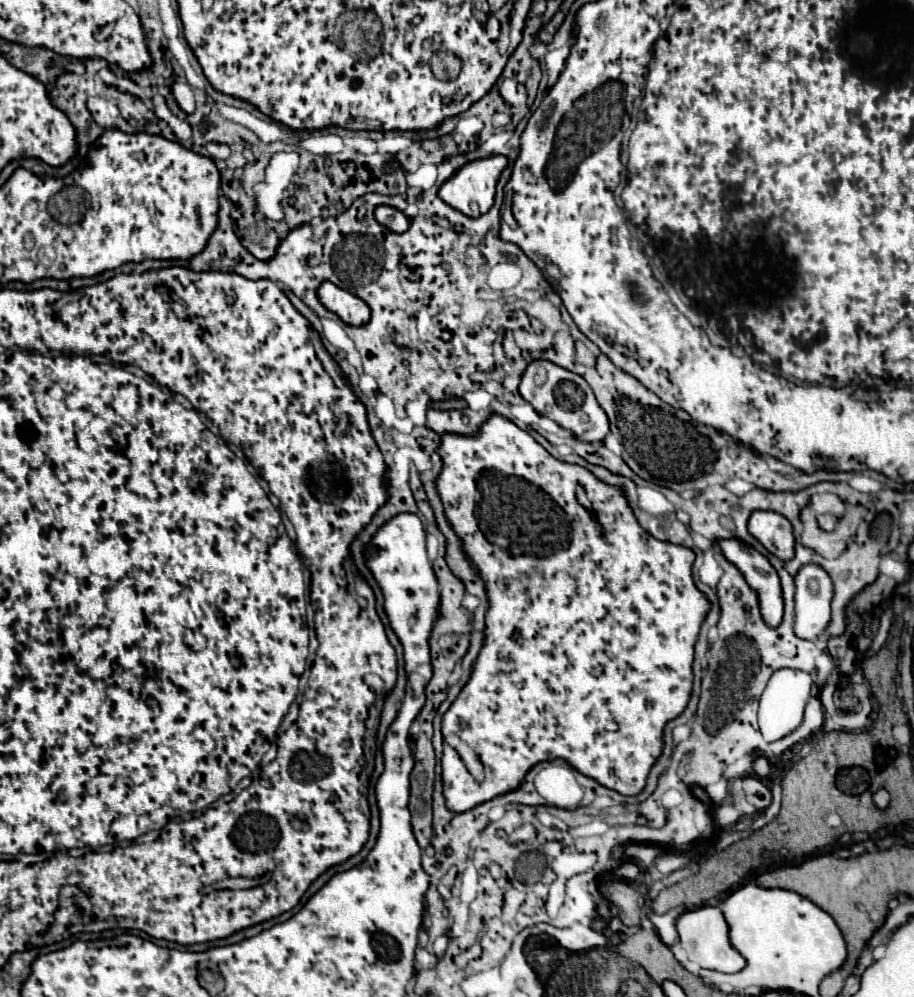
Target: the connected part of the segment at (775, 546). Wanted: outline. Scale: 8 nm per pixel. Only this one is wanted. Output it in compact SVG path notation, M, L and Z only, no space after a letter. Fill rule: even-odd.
M754 511L748 521L748 531L778 559L790 561L794 557L796 537L786 517L774 511Z

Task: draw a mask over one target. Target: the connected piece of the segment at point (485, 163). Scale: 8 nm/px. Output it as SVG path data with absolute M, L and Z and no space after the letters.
M504 155L472 161L440 187L438 197L468 217L480 217L492 207L496 183L506 165Z

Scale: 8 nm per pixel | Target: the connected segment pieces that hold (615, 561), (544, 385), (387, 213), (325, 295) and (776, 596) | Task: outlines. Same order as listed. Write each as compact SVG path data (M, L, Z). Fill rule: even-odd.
M494 413L480 425L478 435L444 433L440 439L438 453L444 465L440 475L436 477L436 487L438 487L440 501L444 505L446 519L452 531L464 543L462 547L464 555L468 557L470 565L474 565L474 571L478 573L478 577L486 583L486 595L488 595L482 649L472 665L468 683L462 687L462 691L458 693L458 697L454 699L454 703L450 705L450 709L442 719L442 735L448 737L450 733L454 733L460 739L464 739L476 751L480 763L484 765L486 779L484 783L478 783L466 771L456 749L444 743L444 755L442 755L444 791L442 793L446 799L446 807L452 813L464 813L498 795L516 791L524 781L524 775L536 763L554 761L554 759L568 761L572 769L598 781L606 789L618 791L622 795L638 795L646 785L652 765L662 755L662 749L664 749L662 737L664 737L666 723L676 719L688 705L688 699L692 693L694 643L700 633L700 621L704 621L704 617L712 607L708 597L702 591L698 591L692 579L692 563L696 559L694 551L688 547L666 543L652 537L646 529L638 525L636 515L628 505L628 499L624 497L620 487L614 487L596 479L588 469L580 465L570 465L552 457L540 443L536 443L536 439L530 433L522 431L518 425L514 425L510 419L498 413Z
M536 359L522 373L522 381L518 387L520 395L540 413L572 431L582 441L602 441L610 433L610 421L604 409L598 405L590 385L576 373L554 365L552 361Z
M380 205L380 207L376 207L374 215L376 215L376 221L378 221L380 225L384 225L386 229L390 229L390 231L394 231L394 233L404 233L404 231L408 231L410 221L404 217L402 211L398 211L398 209L394 209L394 207Z
M324 281L318 291L316 291L320 303L336 313L346 325L354 325L354 327L360 327L360 325L366 325L370 321L370 307L356 295L336 287L334 283L330 281Z
M738 539L720 541L720 547L724 557L742 571L746 583L758 593L758 603L764 623L770 627L778 627L784 615L784 599L782 599L780 577L770 565L770 561L754 547Z

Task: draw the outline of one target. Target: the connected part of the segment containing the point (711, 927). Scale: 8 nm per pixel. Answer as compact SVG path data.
M702 907L696 911L682 913L676 922L680 943L688 953L688 959L698 963L702 969L712 969L720 973L738 973L746 967L746 959L730 943L730 925L718 907Z

